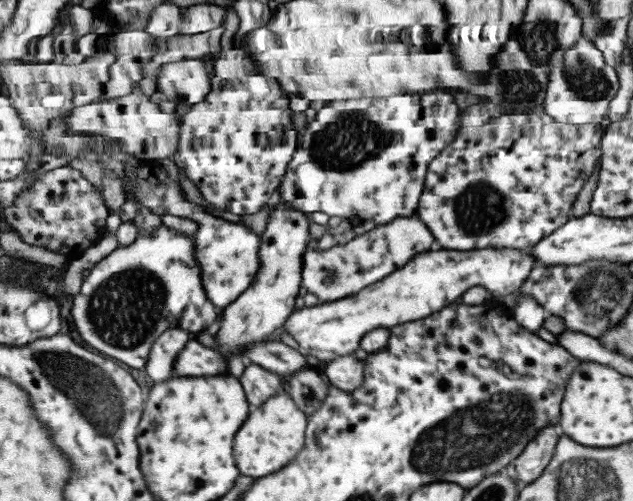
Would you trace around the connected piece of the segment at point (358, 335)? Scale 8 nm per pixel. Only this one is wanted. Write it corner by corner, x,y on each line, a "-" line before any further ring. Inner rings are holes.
512,248
430,250
350,298
294,310
283,329
301,345
302,354
311,357
321,368
342,356
361,354
361,341
368,333
429,318
462,298
470,287
481,286
497,298
512,294
522,286
535,265
530,251

